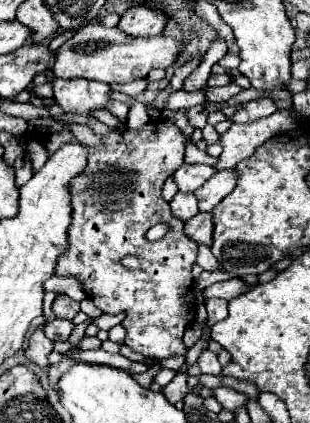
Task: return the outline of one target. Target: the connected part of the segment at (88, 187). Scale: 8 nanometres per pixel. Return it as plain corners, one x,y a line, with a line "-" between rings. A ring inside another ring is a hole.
150,118
140,130
128,130
126,120
120,120
116,128
110,128
106,136
102,136
100,148
88,146
88,166
82,176
72,178
70,194
72,194
72,224
68,228
68,252
60,256
56,264
56,276
72,276
76,278
86,296
108,314
126,312
122,326
126,328
124,344
134,352
152,358
168,358
172,354
186,354
182,336
186,326
194,320
194,306
184,302
184,294
192,290
192,266
196,260
198,246
188,240
184,234
182,220
174,218
170,212
170,204
162,198
162,186
166,178
170,178
176,168
184,162
186,136
178,126
164,118
-
166,222
170,226
168,234
158,242
148,242
144,234
150,226

